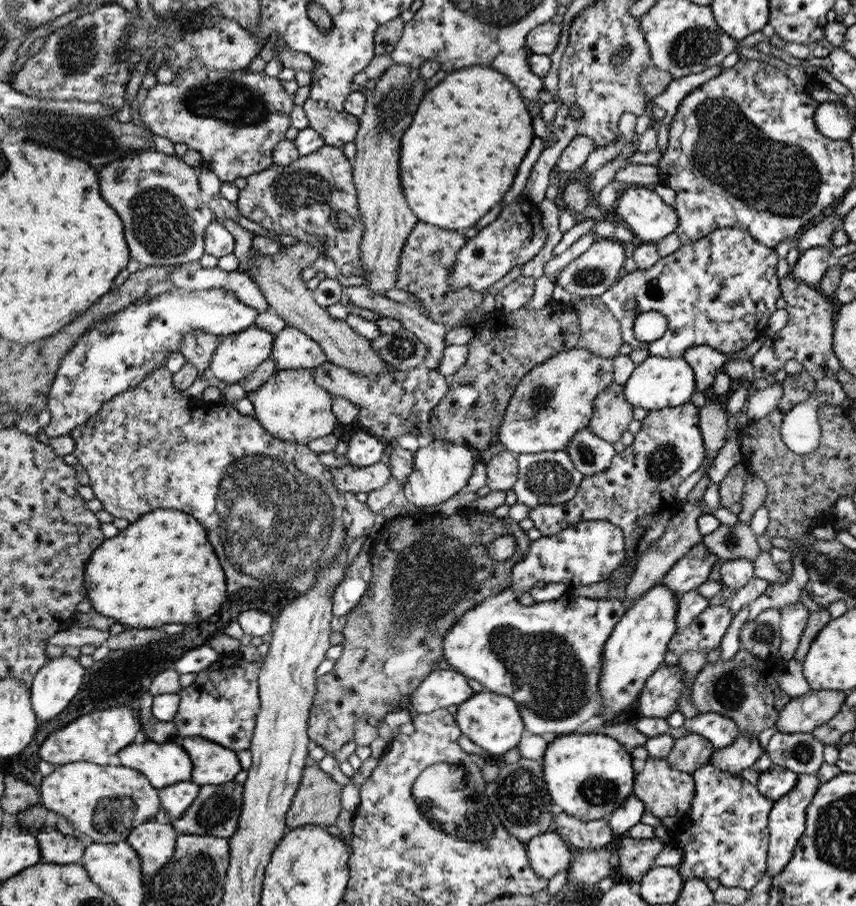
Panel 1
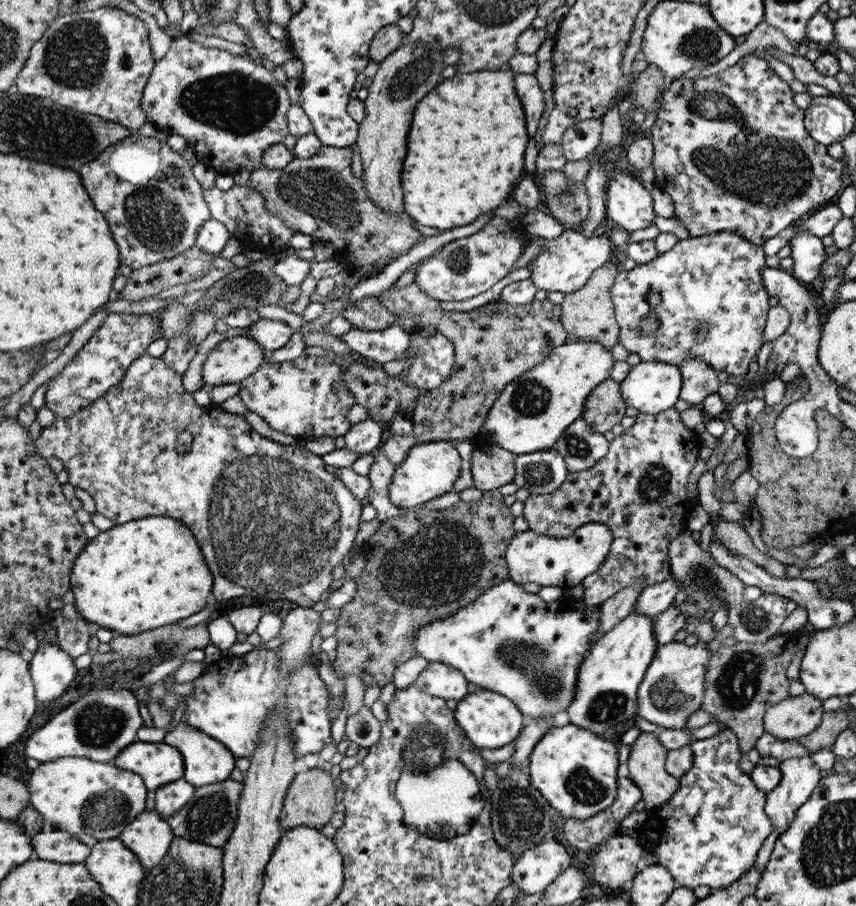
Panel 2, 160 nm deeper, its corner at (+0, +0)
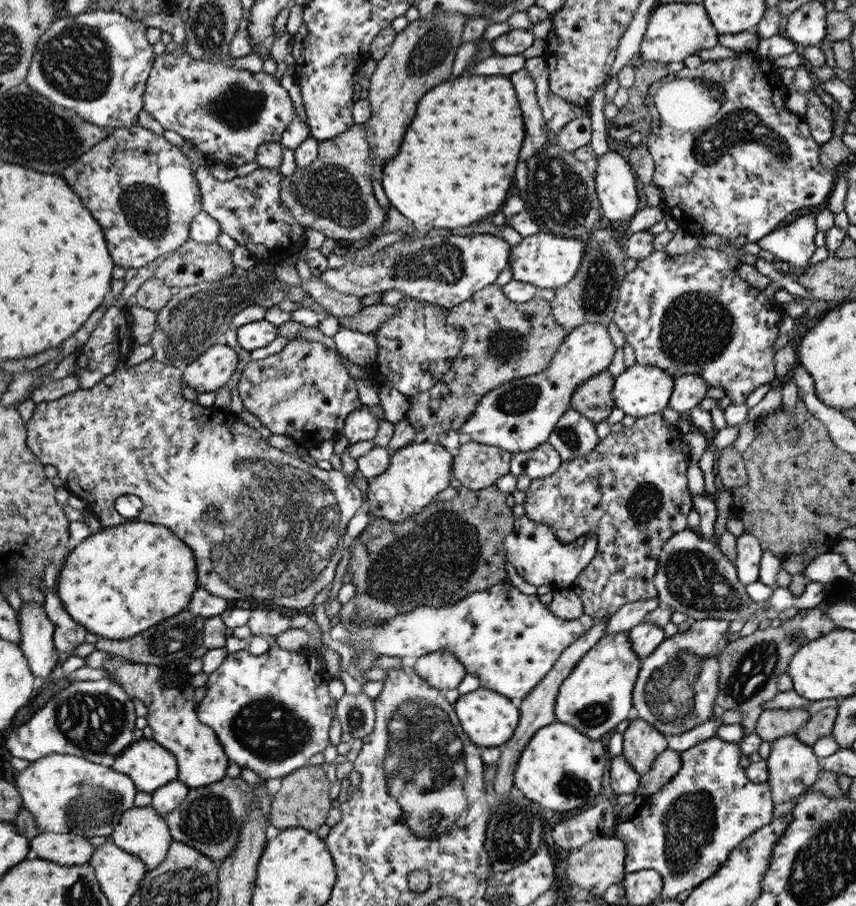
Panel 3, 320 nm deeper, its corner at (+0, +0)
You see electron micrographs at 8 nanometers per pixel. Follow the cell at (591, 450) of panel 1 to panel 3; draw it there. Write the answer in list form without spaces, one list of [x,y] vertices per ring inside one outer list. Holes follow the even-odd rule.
[[[571,409],[562,416],[552,430],[549,444],[560,454],[562,461],[590,454],[600,438],[596,433],[595,422]]]

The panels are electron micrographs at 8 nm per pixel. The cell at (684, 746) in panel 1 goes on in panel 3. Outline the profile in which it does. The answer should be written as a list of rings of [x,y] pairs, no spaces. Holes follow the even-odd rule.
[[[666,749],[653,761],[650,770],[640,778],[640,788],[636,794],[644,798],[655,794],[674,778],[681,769],[681,752]]]

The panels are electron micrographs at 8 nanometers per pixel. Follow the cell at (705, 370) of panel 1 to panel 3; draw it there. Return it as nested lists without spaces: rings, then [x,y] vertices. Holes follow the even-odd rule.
[[[684,374],[674,378],[674,390],[668,401],[668,408],[672,408],[681,415],[688,414],[708,392],[705,380],[699,374]]]

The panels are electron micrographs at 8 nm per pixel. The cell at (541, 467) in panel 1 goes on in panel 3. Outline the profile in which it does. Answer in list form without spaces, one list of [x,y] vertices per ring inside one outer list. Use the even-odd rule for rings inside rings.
[[[549,442],[540,444],[528,452],[512,453],[511,456],[510,472],[516,478],[521,474],[526,474],[531,480],[553,475],[561,467],[562,462],[560,454]]]

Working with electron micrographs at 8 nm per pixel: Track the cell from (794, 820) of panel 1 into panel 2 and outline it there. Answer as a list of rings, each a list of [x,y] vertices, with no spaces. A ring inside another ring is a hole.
[[[812,756],[783,760],[779,764],[782,782],[767,794],[766,814],[771,818],[779,836],[794,820],[796,809],[811,798],[814,788],[823,778]]]

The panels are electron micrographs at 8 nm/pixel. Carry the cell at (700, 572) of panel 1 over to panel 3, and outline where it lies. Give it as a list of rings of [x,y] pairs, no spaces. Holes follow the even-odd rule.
[[[647,598],[638,600],[620,607],[618,611],[611,614],[607,622],[606,634],[616,634],[617,632],[627,632],[637,624],[644,622],[644,617],[652,610],[656,610],[662,604],[659,598]]]

